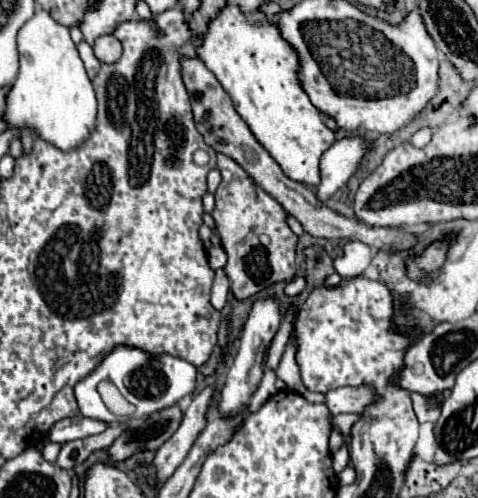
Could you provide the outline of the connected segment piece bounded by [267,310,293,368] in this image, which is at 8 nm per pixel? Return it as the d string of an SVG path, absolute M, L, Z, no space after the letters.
M289 310L289 314L285 316L279 332L275 334L275 338L273 338L273 342L271 342L269 350L267 350L267 366L269 368L277 368L279 360L281 360L281 356L285 352L285 346L287 346L287 340L289 340L289 332L291 332L291 312L293 310Z

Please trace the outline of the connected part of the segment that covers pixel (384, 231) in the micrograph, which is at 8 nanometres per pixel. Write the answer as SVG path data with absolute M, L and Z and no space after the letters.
M185 58L183 60L183 82L191 96L193 116L197 122L197 130L205 138L205 142L215 150L229 158L233 158L267 194L271 194L293 218L301 222L305 232L317 238L345 238L345 240L361 240L373 248L379 250L399 250L399 248L413 248L415 246L415 234L409 232L397 232L391 228L375 228L367 226L357 220L349 220L333 210L329 210L313 190L305 188L303 184L287 178L279 164L267 154L267 150L257 142L257 138L251 134L249 126L243 122L243 118L235 112L235 106L229 98L229 94L223 90L219 80L207 70L207 66L197 58Z

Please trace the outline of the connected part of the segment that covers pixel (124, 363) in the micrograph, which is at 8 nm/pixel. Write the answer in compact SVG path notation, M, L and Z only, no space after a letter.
M117 346L87 378L83 378L77 386L75 386L75 396L79 402L79 410L83 416L87 418L95 418L101 422L117 422L119 418L107 412L107 406L103 404L99 392L97 392L97 384L101 380L111 378L117 388L121 390L121 394L137 406L137 418L159 412L167 406L177 404L183 396L191 394L195 390L195 376L197 376L197 368L193 364L189 364L187 360L181 360L177 356L169 356L169 354L159 354L159 356L149 356L137 348L127 348L127 346Z

